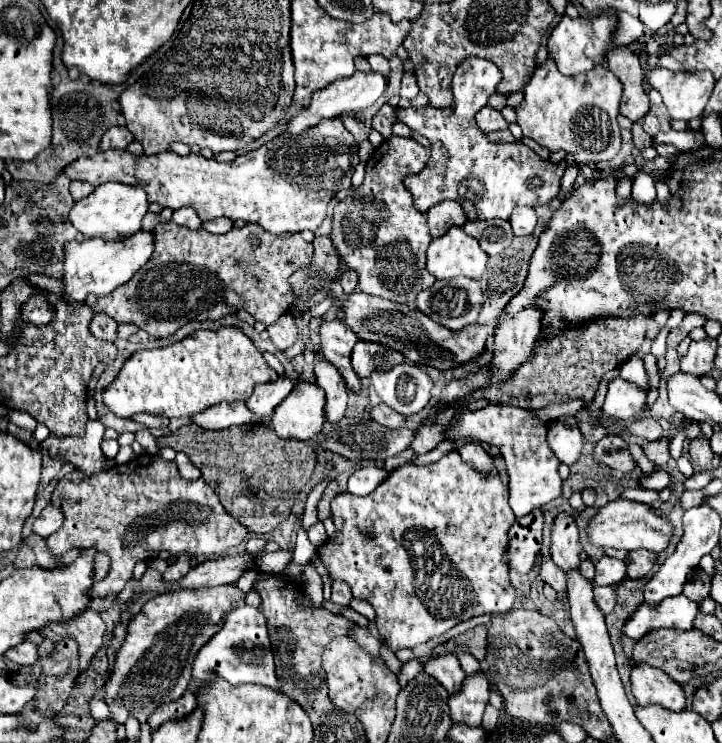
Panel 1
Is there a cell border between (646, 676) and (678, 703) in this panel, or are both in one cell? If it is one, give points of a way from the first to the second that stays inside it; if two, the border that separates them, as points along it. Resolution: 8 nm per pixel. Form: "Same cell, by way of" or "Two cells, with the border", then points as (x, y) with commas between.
Same cell, by way of (673, 692), (678, 699)

